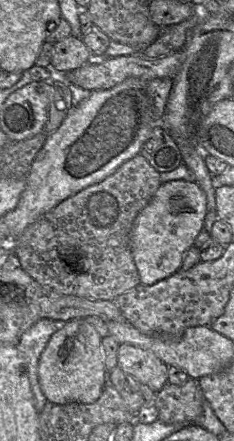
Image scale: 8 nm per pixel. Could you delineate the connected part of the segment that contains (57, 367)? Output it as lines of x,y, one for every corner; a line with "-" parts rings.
84,318
59,324
43,349
38,362
40,388
48,402
94,403
101,395
108,374
104,365
101,336

